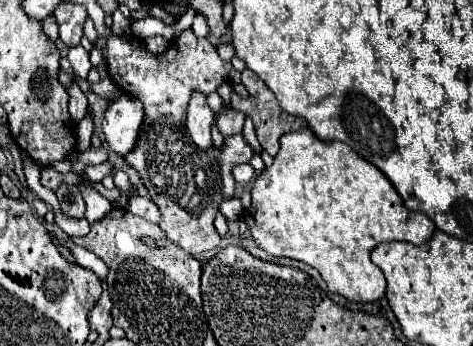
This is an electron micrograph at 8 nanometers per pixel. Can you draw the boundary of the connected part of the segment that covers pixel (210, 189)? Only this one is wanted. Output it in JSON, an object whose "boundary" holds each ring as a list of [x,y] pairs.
{"boundary":[[[189,27],[171,43],[169,59],[157,59],[135,35],[109,37],[107,67],[117,89],[137,97],[145,107],[139,139],[133,151],[125,155],[125,161],[139,173],[151,201],[159,207],[159,227],[165,239],[181,247],[187,255],[219,247],[221,237],[213,225],[215,215],[219,213],[219,205],[235,195],[233,167],[249,163],[253,151],[241,135],[225,137],[223,147],[199,149],[185,127],[185,115],[191,91],[217,91],[229,79],[231,63],[219,57],[217,47],[209,39],[195,37]]]}

